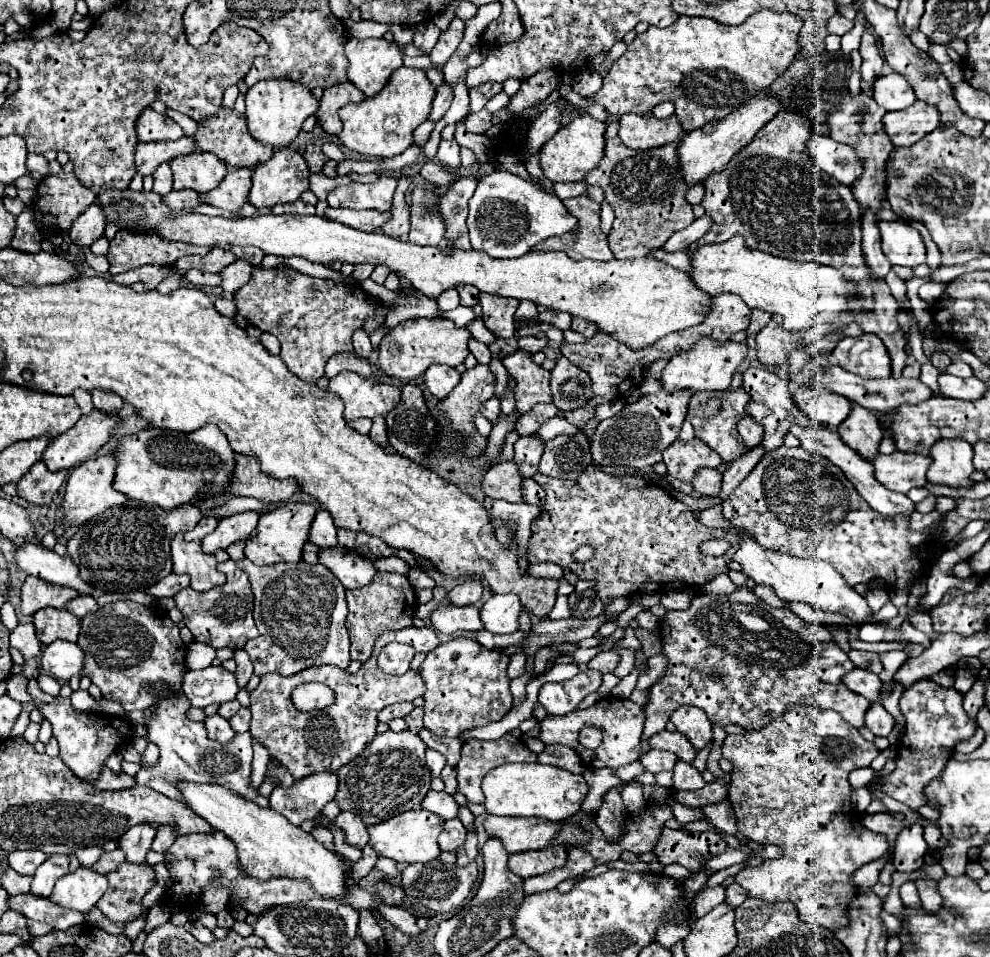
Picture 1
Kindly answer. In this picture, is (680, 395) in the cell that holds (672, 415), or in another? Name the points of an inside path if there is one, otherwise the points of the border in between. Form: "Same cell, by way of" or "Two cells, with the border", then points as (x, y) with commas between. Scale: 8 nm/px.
Same cell, by way of (675, 406)

